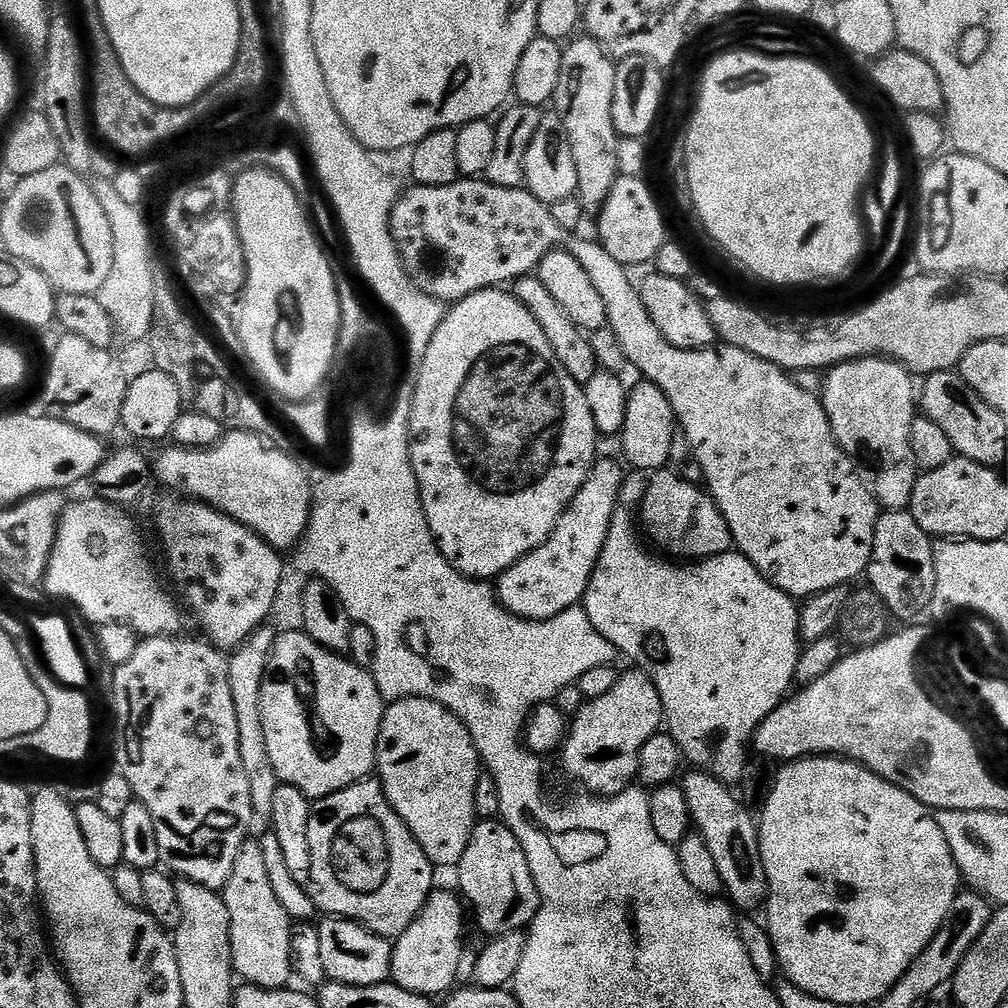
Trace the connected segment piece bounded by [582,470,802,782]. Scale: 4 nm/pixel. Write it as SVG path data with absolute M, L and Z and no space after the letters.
M632 470L625 475L624 485L620 491L620 504L624 506L617 506L614 510L610 530L606 534L606 546L598 558L588 588L584 591L582 607L584 613L590 618L594 630L598 630L598 634L602 634L602 638L606 638L606 642L615 646L621 657L625 656L626 659L633 660L636 663L633 665L639 671L645 672L654 682L654 686L662 698L667 735L674 738L674 742L680 748L681 757L687 763L689 760L693 769L707 772L714 779L723 782L731 782L730 780L739 782L744 779L744 769L749 767L748 748L750 752L750 741L755 737L758 726L793 691L798 658L802 651L800 609L793 597L787 596L781 588L774 587L746 557L741 556L736 550L723 552L720 556L712 556L709 560L684 562L679 565L681 568L675 568L672 564L663 564L660 560L651 560L640 549L640 540L636 537L637 525L634 523L633 509L631 512L630 509L624 508L626 504L639 505L645 484L645 473Z

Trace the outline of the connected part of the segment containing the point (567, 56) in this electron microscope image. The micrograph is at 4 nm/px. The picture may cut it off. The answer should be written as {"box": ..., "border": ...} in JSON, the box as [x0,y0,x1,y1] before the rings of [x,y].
{"box":[554,34,622,218],"border":[[[587,34],[569,39],[563,49],[554,112],[568,135],[570,154],[574,154],[574,170],[578,170],[576,196],[581,206],[592,218],[596,218],[604,209],[606,198],[620,175],[618,146],[622,137],[616,131],[612,113],[617,61],[609,56],[593,36]]]}

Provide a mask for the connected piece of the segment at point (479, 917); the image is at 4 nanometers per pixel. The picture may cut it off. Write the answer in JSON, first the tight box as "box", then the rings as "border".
{"box":[458,819,540,938],"border":[[[499,819],[480,820],[473,828],[458,871],[459,891],[470,908],[472,903],[472,908],[476,911],[476,922],[485,932],[485,937],[495,938],[524,932],[531,925],[540,908],[540,895],[534,886],[534,878],[518,838],[514,838],[512,831]]]}

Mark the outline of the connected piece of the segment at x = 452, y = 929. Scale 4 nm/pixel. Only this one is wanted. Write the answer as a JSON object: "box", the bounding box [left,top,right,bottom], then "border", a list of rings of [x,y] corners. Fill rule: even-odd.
{"box":[391,891,465,998],"border":[[[433,891],[414,923],[403,934],[395,937],[391,979],[398,987],[416,995],[437,998],[440,995],[443,997],[457,983],[456,975],[464,960],[465,905],[461,897],[453,892]]]}

